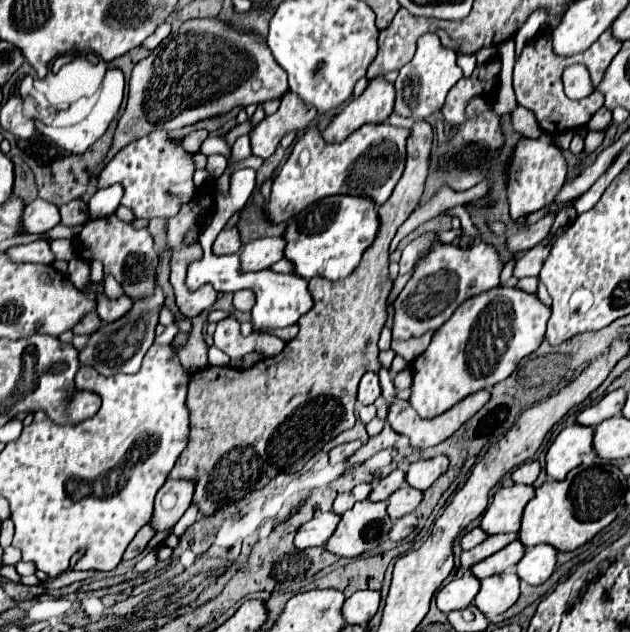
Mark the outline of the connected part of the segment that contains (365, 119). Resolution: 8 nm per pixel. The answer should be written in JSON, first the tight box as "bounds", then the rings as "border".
{"bounds":[323,76,395,142],"border":[[[383,76],[371,78],[365,92],[357,98],[351,98],[349,104],[323,130],[323,138],[327,142],[341,142],[363,124],[385,122],[393,112],[393,102],[395,102],[393,82],[387,82]]]}

